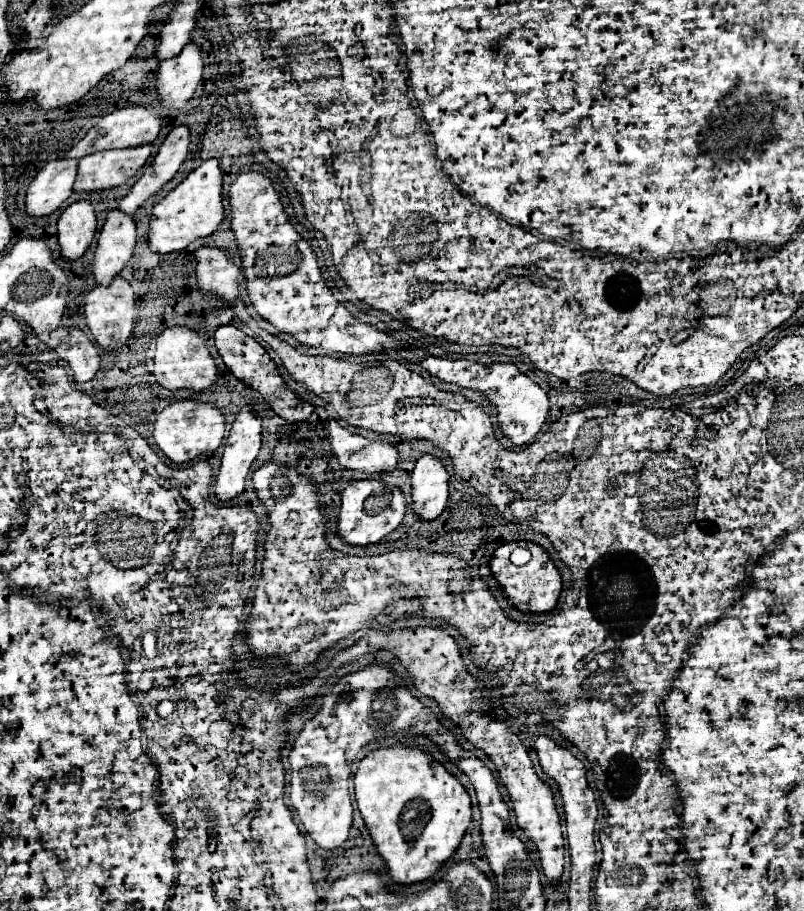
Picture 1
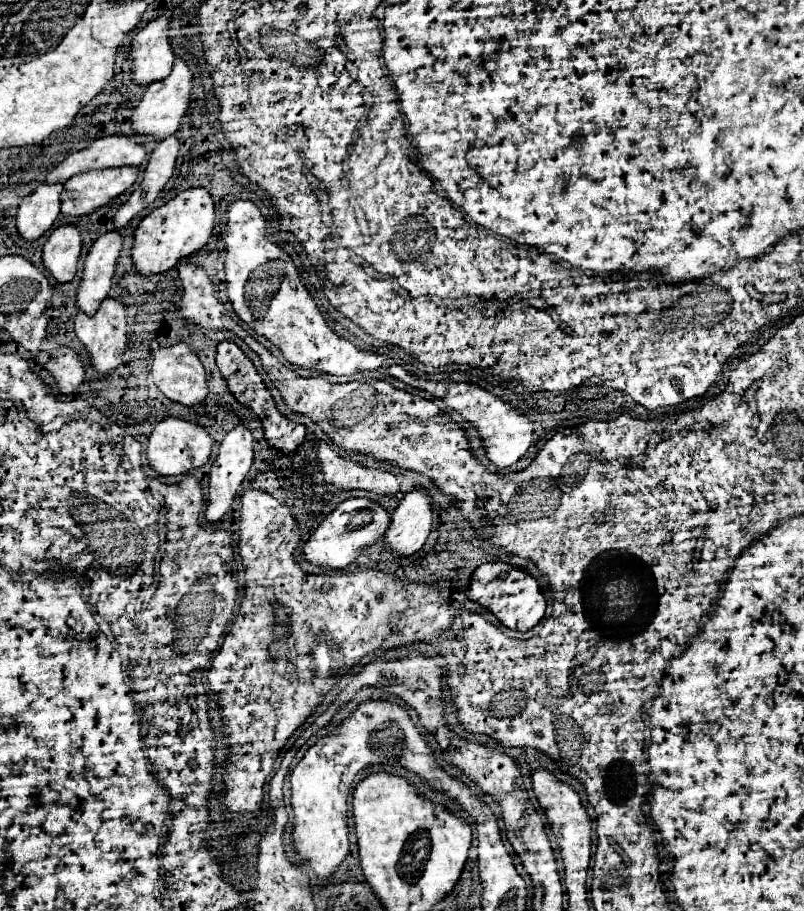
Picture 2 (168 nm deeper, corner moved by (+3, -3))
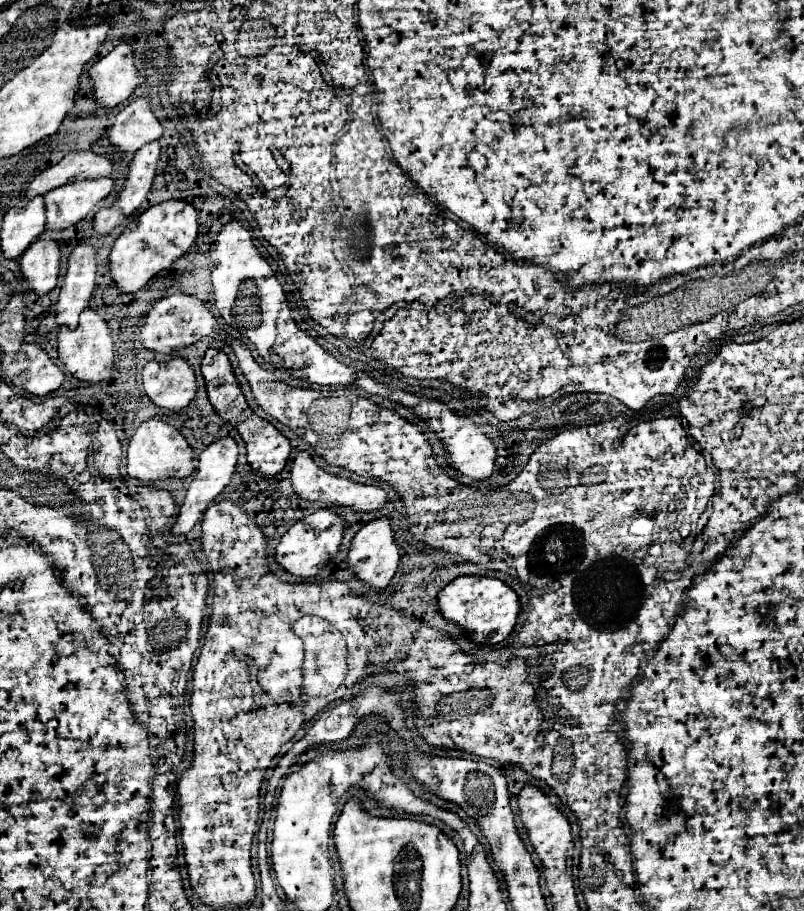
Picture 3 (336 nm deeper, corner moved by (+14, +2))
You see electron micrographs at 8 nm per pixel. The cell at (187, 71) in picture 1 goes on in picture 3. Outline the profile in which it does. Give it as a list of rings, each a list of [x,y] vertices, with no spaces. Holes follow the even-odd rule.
[[[146,94],[134,98],[116,114],[110,130],[110,142],[126,152],[136,152],[144,144],[162,136],[162,122],[154,116],[150,98]]]

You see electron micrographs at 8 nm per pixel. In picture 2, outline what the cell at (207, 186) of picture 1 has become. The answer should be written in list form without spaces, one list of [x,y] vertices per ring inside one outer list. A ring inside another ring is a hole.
[[[203,187],[181,191],[169,203],[153,209],[135,229],[135,243],[131,249],[131,261],[139,275],[155,275],[173,269],[181,259],[203,249],[211,237],[215,219],[213,199]]]

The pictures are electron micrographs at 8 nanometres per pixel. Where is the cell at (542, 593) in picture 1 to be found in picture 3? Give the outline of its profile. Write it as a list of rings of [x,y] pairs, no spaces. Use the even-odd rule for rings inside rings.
[[[458,576],[440,594],[438,606],[446,620],[460,624],[464,630],[472,630],[472,640],[480,644],[498,644],[510,636],[520,614],[518,594],[502,580],[490,576]]]

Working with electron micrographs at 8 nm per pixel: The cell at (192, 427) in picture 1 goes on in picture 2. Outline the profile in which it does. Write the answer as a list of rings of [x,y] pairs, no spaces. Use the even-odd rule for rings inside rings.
[[[167,417],[161,423],[155,425],[153,433],[149,435],[147,445],[147,463],[155,469],[161,477],[175,477],[175,475],[187,475],[191,469],[203,467],[211,457],[211,437],[205,427],[199,427],[195,423]]]

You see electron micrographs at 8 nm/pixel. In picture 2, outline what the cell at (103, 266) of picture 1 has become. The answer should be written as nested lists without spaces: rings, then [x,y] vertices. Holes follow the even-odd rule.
[[[111,231],[101,235],[89,249],[75,301],[77,309],[85,315],[95,315],[101,301],[107,297],[115,273],[115,261],[121,253],[121,245],[121,237]]]

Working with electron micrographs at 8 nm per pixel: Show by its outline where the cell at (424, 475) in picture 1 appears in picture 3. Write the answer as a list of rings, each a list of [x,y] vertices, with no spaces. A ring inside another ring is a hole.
[[[382,516],[382,518],[376,518],[376,520],[364,524],[358,530],[358,534],[354,536],[350,552],[348,552],[348,564],[350,564],[352,572],[374,588],[386,588],[400,564],[400,546],[398,546],[392,524],[394,522],[390,516]]]

